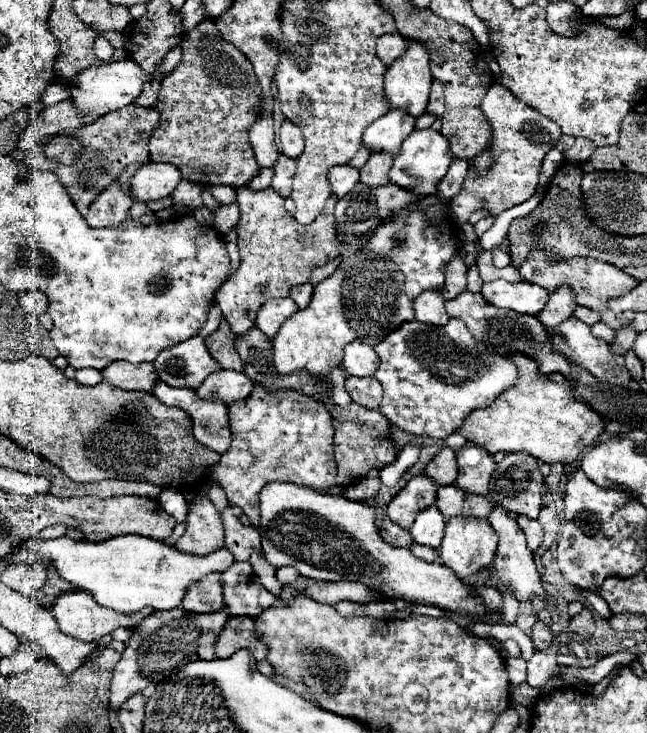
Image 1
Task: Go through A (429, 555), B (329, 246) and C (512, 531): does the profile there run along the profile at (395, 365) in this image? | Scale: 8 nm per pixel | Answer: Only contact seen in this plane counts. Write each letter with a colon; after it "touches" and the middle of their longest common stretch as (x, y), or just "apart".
A: apart
B: apart
C: apart

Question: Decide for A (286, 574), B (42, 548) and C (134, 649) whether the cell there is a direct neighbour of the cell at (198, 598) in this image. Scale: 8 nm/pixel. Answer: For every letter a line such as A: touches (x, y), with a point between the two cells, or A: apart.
A: apart
B: touches (195, 584)
C: touches (200, 613)

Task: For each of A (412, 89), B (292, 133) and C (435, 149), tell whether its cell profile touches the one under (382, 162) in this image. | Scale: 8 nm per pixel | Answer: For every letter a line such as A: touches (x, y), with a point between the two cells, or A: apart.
A: apart
B: apart
C: touches (389, 171)

